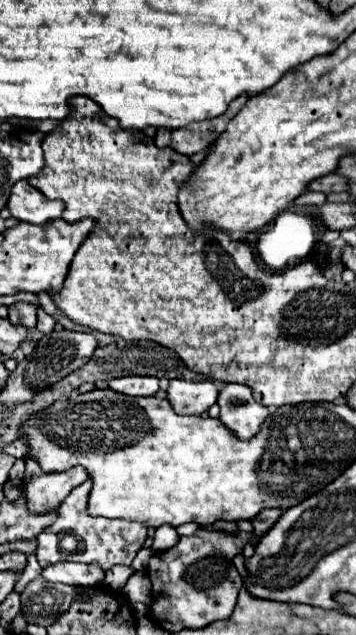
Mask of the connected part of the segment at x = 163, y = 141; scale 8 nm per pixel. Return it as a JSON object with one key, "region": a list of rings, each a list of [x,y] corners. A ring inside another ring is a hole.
{"region":[[[240,95],[236,97],[228,111],[212,121],[202,121],[202,123],[190,123],[186,127],[180,129],[158,129],[156,131],[156,145],[158,147],[174,147],[180,153],[198,153],[204,147],[208,147],[208,143],[214,143],[220,133],[226,129],[226,125],[230,123],[230,119],[242,109],[242,105],[246,103],[248,95]]]}

